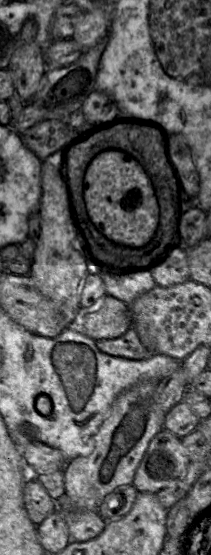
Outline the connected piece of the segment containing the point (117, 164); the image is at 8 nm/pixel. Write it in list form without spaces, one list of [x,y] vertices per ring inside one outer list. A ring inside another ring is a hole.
[[[109,149],[95,156],[85,173],[84,199],[96,228],[115,243],[143,247],[156,233],[160,212],[154,188],[140,163],[124,151]]]

